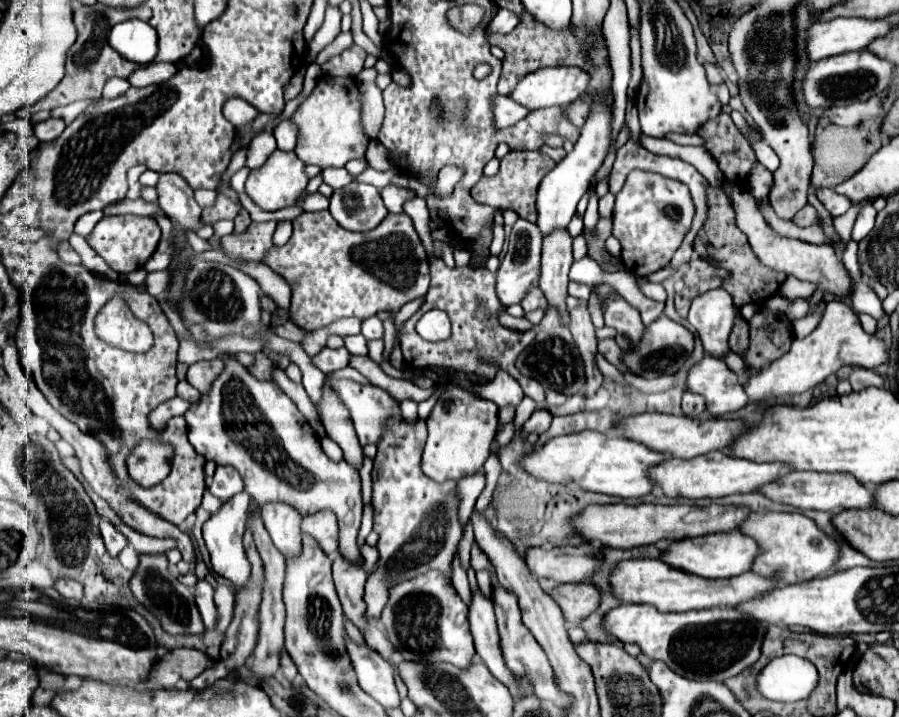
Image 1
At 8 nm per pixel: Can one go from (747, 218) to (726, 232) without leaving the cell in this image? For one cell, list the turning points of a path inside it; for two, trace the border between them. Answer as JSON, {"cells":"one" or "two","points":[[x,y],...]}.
{"cells":"two","points":[[729,192],[733,207],[735,208],[736,226],[747,236],[755,255],[758,256],[762,264],[765,264],[765,267],[785,272],[787,277]]}

